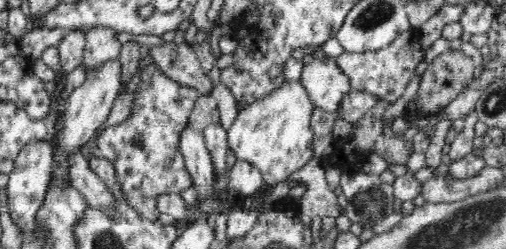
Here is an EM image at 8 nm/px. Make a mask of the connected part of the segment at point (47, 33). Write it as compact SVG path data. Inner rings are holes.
M32 27L19 39L19 55L30 63L36 62L46 48L56 46L65 34L62 28L34 28Z

